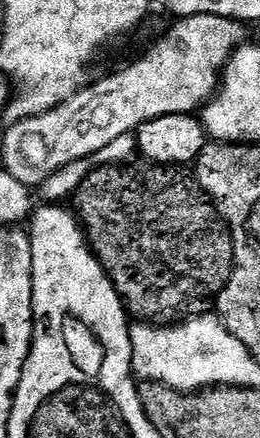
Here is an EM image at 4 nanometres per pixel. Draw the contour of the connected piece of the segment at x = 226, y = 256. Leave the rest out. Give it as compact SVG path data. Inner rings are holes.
M134 164L98 165L98 170L93 170L81 179L81 186L71 198L71 206L75 211L87 239L87 245L97 259L101 262L105 273L113 282L117 295L125 303L125 309L130 319L137 322L148 322L150 326L167 326L180 323L182 320L199 318L210 309L211 303L233 274L233 240L229 225L221 218L208 194L203 191L195 181L192 173L184 174L184 169L175 166L158 166L156 164Z

